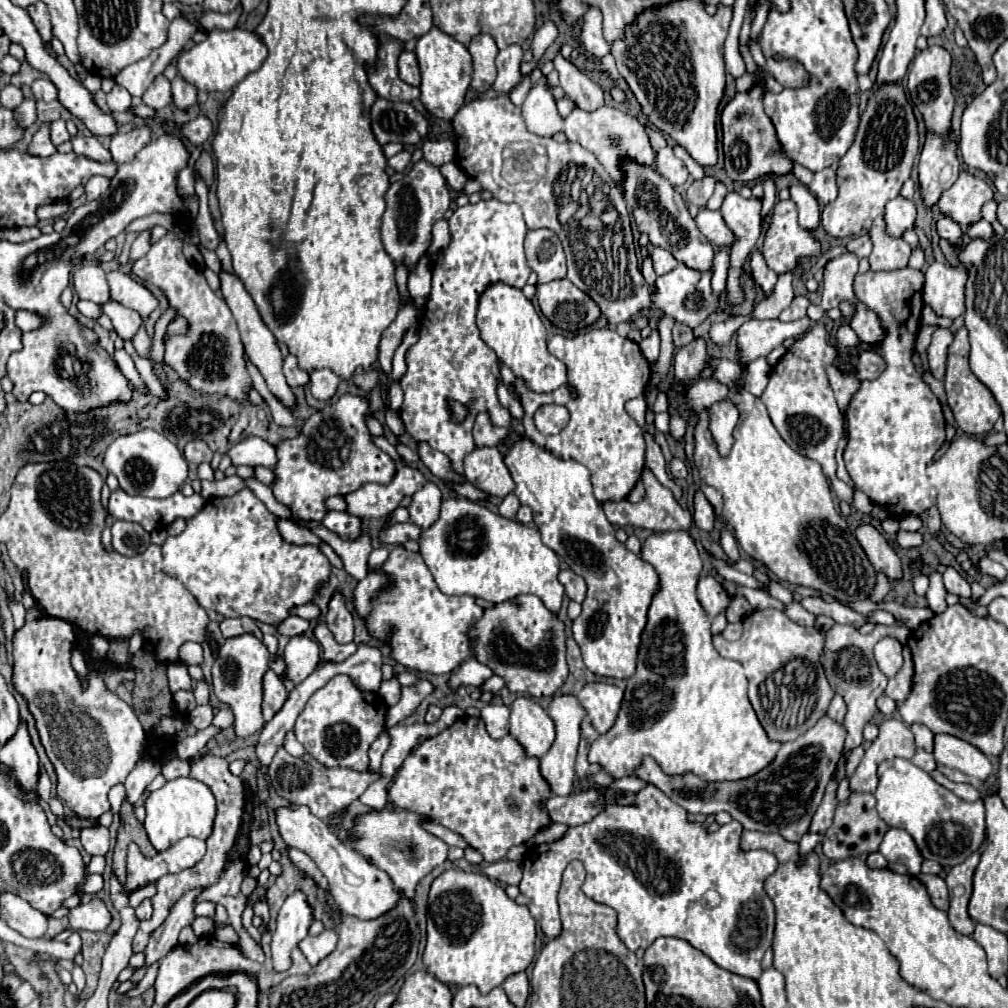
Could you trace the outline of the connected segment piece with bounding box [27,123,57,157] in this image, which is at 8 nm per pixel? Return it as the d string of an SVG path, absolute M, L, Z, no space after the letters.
M41 125L41 129L33 135L33 141L29 143L27 153L35 155L35 157L51 157L55 153L55 145L49 139L49 125Z

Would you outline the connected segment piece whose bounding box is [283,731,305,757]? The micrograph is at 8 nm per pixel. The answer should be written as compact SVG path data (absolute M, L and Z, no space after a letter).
M289 731L287 733L287 739L285 739L285 745L283 745L293 757L303 757L305 755L305 747L295 739L295 735L293 735L293 731Z

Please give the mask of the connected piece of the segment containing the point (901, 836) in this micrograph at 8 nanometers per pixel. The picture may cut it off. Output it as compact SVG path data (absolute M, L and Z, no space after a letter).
M889 829L887 835L883 837L879 853L887 861L897 861L897 863L907 865L909 875L919 875L921 873L923 855L919 853L919 847L913 841L913 837L903 829Z

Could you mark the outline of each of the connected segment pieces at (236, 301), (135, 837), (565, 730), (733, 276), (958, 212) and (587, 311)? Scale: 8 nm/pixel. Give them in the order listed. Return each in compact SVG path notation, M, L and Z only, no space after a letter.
M221 273L219 279L221 279L221 293L223 293L223 297L225 297L225 301L227 301L231 313L233 313L233 317L235 317L235 321L237 321L237 325L239 325L239 333L241 333L241 339L243 339L243 345L245 345L247 355L251 357L251 361L257 365L257 369L259 369L261 375L265 377L265 381L267 381L271 393L273 393L283 405L291 407L291 405L295 403L295 395L291 393L287 381L283 379L283 373L281 373L281 361L283 361L283 357L281 357L281 351L279 351L279 347L277 347L277 343L275 343L273 333L271 333L271 331L267 329L267 325L263 323L263 319L261 319L261 315L259 315L259 311L257 311L253 299L251 299L251 295L247 295L247 291L245 291L245 287L243 287L243 281L241 281L237 275L229 275L229 273Z
M123 801L119 815L121 815L121 827L119 827L119 833L117 833L117 845L115 845L115 853L113 853L113 873L119 879L119 883L125 883L127 845L131 841L135 841L145 857L153 857L157 851L151 845L151 841L147 839L147 833L143 829L143 825L137 821L137 817L133 813L133 805L129 801Z
M559 695L553 697L553 701L549 703L549 717L555 723L557 729L557 739L553 741L551 749L541 757L541 773L547 779L547 783L551 785L551 791L555 795L569 795L573 789L573 779L575 779L575 757L577 757L577 745L579 745L579 725L585 719L587 711L581 707L581 703L577 701L575 695Z
M731 191L727 193L723 205L721 205L721 215L723 221L727 223L729 229L735 231L735 247L733 247L733 257L731 257L731 267L729 267L729 277L727 277L727 303L739 303L743 299L741 295L741 275L743 267L747 263L747 255L755 247L759 233L761 233L761 201L759 199L745 199L739 193Z
M961 171L959 179L941 193L939 201L937 201L937 209L957 221L963 227L969 227L977 221L981 221L981 207L985 201L993 199L993 189L991 185L981 179L975 177L973 173Z
M569 279L537 285L537 301L543 315L559 329L575 333L601 317L599 305Z

